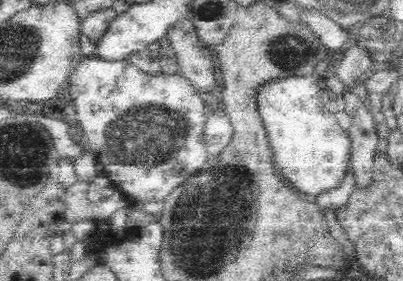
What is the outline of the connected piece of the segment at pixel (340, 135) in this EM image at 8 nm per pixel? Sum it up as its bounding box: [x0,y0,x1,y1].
[259,74,352,199]

